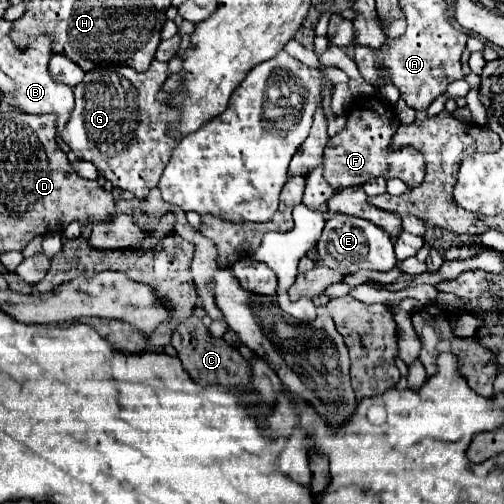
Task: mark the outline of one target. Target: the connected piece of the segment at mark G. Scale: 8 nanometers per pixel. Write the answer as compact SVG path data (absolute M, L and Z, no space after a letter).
M153 60L145 72L137 72L125 64L101 64L89 72L85 72L83 82L75 86L75 112L71 112L71 120L63 130L65 144L75 152L77 158L91 162L99 176L111 182L115 188L129 190L137 200L145 200L149 190L157 186L163 168L169 162L173 148L181 142L179 132L179 108L171 108L157 100L157 92L161 92L165 80L169 78L169 64Z

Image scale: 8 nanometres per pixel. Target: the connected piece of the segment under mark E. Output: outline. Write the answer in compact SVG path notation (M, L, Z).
M331 214L323 234L317 242L317 252L325 266L341 270L345 274L355 274L357 270L391 270L397 264L393 244L387 232L373 222L349 214Z

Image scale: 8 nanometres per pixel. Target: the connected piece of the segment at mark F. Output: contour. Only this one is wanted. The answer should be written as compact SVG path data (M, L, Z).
M357 98L355 104L351 104L351 112L347 112L347 126L333 138L329 138L325 154L323 154L323 166L325 166L325 180L335 188L347 188L355 184L365 184L371 176L383 176L383 178L401 178L409 188L415 188L421 184L425 176L425 160L419 150L405 146L397 152L389 150L391 136L395 134L399 126L399 118L395 116L395 110L387 106L379 98Z

